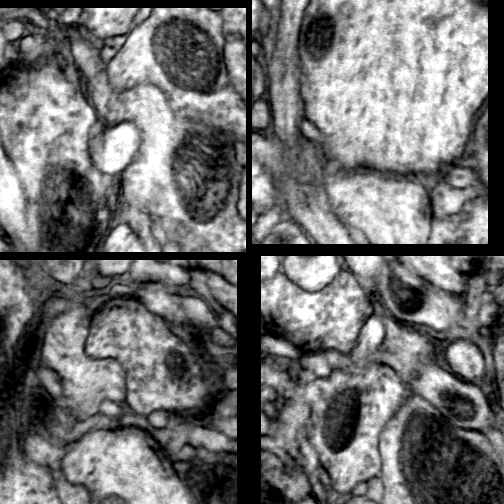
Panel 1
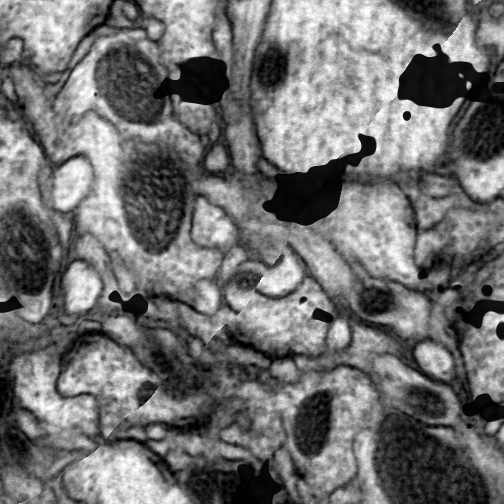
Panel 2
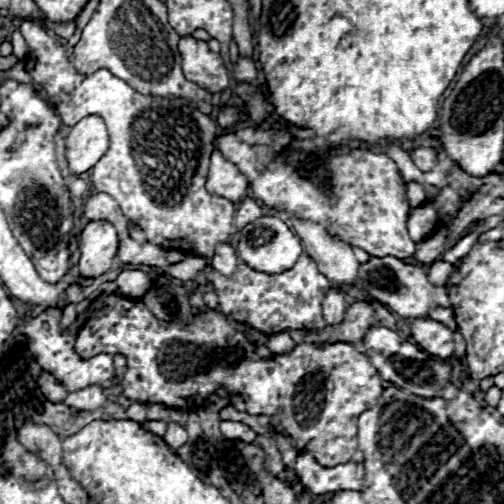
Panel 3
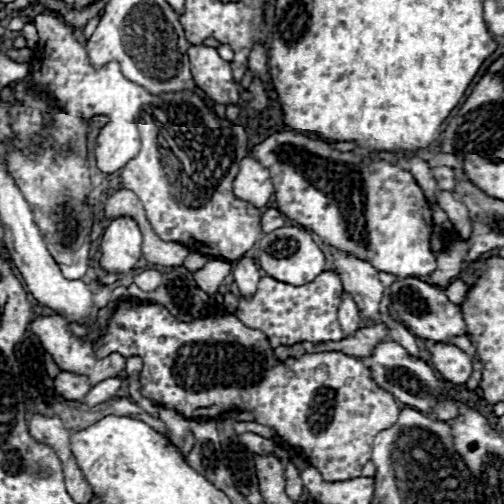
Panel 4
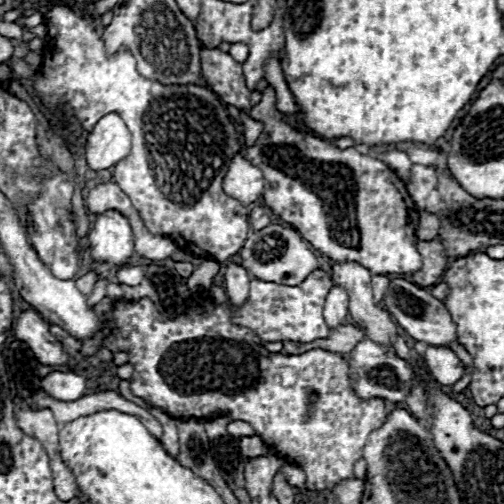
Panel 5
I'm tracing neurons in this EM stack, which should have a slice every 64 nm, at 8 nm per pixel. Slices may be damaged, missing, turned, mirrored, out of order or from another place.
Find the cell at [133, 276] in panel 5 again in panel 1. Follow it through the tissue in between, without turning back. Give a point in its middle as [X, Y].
[184, 310]

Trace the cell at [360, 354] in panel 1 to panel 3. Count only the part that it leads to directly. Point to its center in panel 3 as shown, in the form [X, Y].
[333, 309]

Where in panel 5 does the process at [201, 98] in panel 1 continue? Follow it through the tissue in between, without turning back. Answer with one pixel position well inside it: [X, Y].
[164, 41]

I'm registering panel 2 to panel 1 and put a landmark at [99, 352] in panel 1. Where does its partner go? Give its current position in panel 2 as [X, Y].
[72, 389]

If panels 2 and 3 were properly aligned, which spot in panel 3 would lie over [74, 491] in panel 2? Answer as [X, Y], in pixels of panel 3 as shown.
[74, 472]

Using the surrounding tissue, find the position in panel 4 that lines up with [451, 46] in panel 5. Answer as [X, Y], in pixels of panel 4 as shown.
[439, 46]

